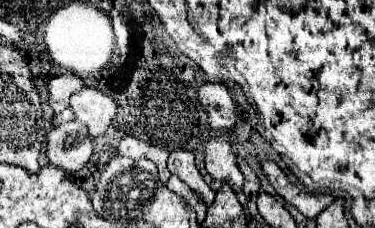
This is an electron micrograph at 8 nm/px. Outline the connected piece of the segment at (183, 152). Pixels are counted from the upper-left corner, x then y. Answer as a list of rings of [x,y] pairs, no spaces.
[[[175,149],[175,151],[171,151],[167,167],[169,167],[169,171],[173,175],[177,175],[181,181],[185,181],[207,205],[213,203],[215,191],[199,175],[199,171],[195,167],[195,155],[191,151],[187,151],[187,149]]]

